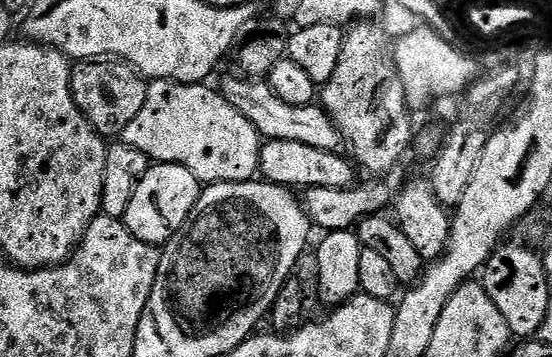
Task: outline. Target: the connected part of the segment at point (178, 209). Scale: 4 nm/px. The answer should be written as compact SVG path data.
M163 162L150 165L149 171L135 188L135 196L131 196L131 204L127 204L123 219L125 227L149 246L164 247L180 232L182 224L195 208L202 189L202 183L198 182L197 177L179 164Z

